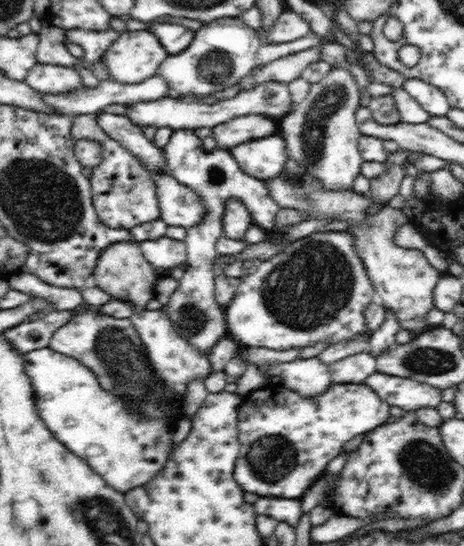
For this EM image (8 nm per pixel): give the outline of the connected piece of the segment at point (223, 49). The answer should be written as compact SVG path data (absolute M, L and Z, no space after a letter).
M240 17L220 18L203 24L194 32L192 42L178 54L170 54L159 66L158 74L166 81L170 94L173 96L204 96L214 92L226 90L238 84L240 78L244 78L252 68L256 67L256 53L263 43L259 38L258 30L250 28Z

